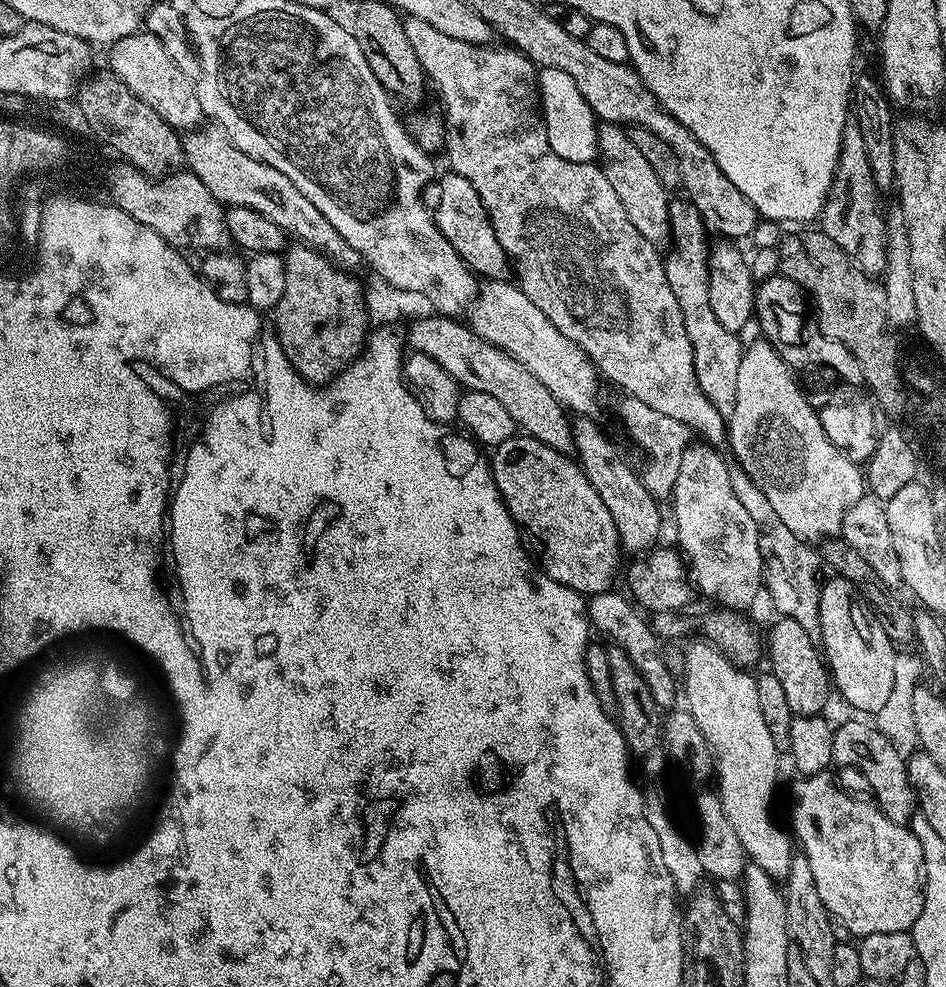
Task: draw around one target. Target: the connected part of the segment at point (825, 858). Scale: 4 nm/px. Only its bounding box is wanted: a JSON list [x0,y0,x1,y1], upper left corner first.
[790,772,924,937]

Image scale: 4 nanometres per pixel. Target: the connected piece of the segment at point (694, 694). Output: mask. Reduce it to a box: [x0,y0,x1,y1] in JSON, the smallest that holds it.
[682,639,794,878]

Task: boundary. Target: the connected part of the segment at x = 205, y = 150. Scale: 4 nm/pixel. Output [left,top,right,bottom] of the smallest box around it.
[183,127,361,270]

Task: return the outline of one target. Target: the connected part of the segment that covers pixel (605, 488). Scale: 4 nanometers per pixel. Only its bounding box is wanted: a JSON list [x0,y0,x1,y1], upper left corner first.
[572,415,660,554]

